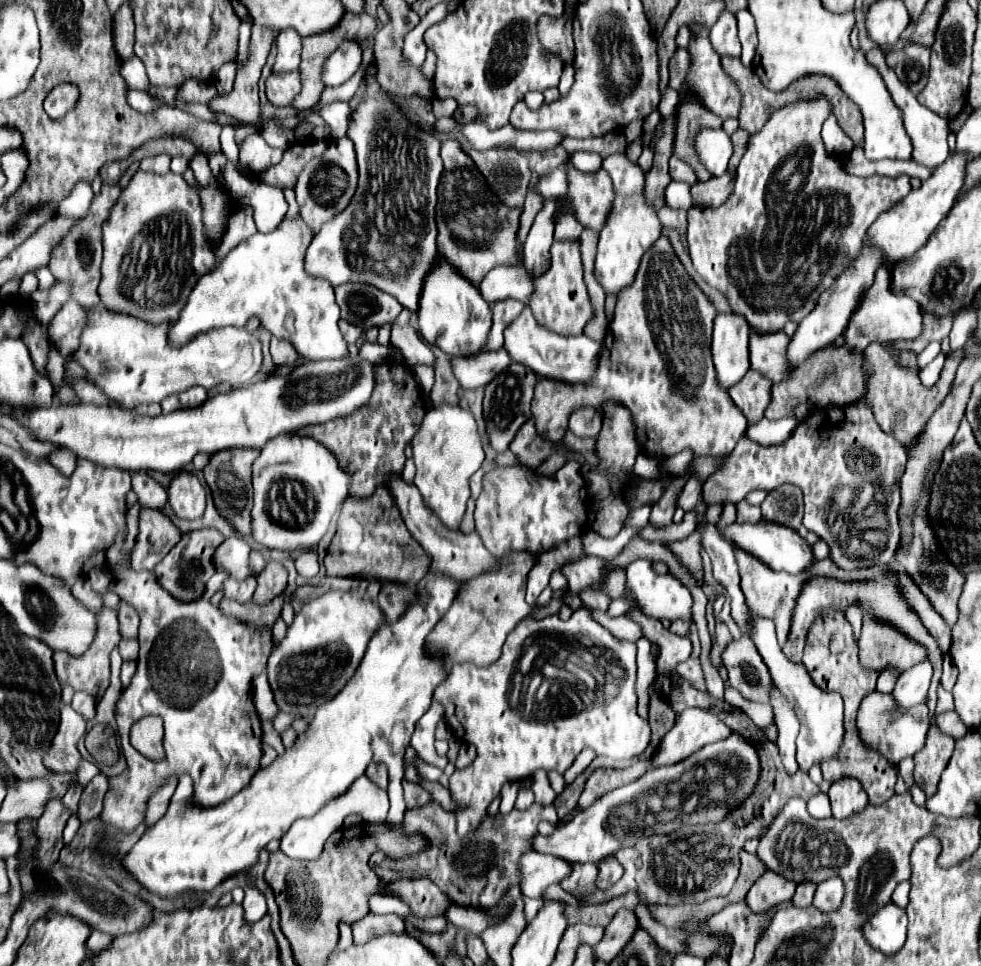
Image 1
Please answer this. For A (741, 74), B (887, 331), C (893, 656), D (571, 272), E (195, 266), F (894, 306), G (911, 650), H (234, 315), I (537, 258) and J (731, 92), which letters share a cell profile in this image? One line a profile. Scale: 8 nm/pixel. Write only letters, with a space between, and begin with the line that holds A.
A
B F
C G
D
E
H
I
J

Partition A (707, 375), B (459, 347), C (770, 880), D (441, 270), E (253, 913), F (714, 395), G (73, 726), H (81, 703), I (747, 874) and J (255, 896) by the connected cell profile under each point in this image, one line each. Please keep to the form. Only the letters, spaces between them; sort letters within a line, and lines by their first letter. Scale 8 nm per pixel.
A F
B D
C
E J
G
H
I

